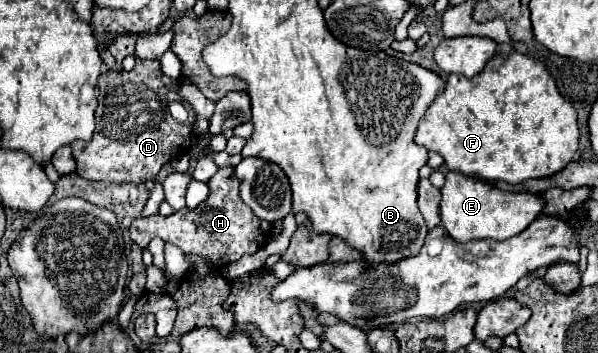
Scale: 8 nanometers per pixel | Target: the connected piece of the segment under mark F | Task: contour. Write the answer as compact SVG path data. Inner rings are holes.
M511 52L495 54L485 64L481 74L473 78L451 74L443 92L439 92L437 100L433 100L427 108L417 128L415 142L431 152L441 154L447 168L453 172L477 176L483 180L519 184L529 178L551 176L565 168L579 148L579 126L575 108L559 94L549 68L529 56Z

